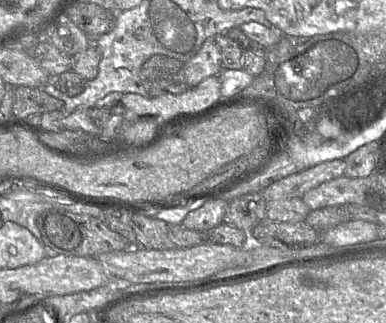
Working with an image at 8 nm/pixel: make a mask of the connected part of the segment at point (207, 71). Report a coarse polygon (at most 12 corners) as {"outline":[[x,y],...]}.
{"outline":[[214,39],[184,65],[190,88],[221,71]]}

